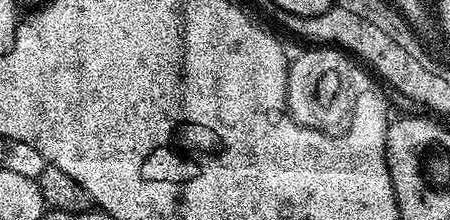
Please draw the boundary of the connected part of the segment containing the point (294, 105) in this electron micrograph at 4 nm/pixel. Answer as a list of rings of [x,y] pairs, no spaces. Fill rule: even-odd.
[[[315,46],[292,59],[288,74],[288,108],[293,120],[308,129],[319,130],[328,136],[341,136],[350,128],[351,118],[358,98],[373,86],[370,73],[348,53],[333,46]]]

